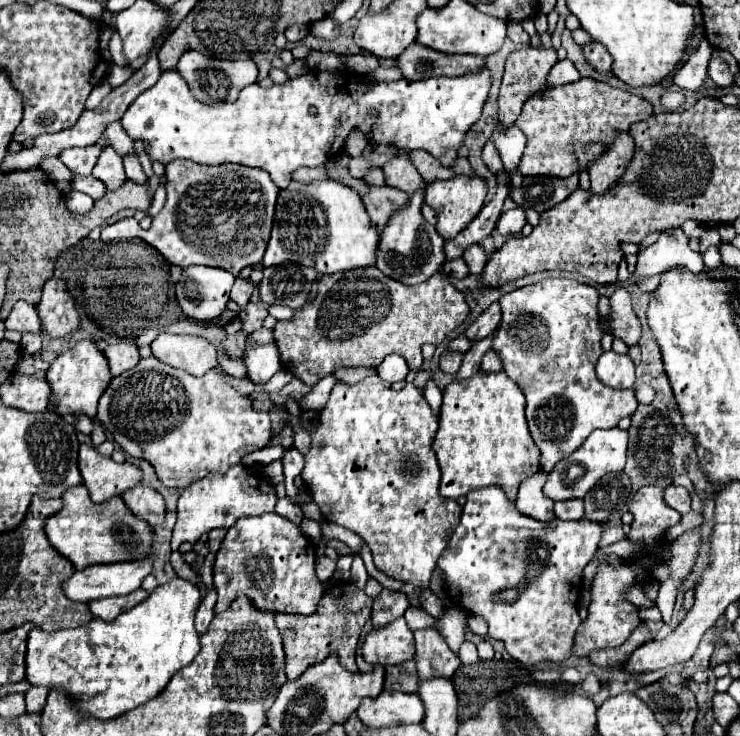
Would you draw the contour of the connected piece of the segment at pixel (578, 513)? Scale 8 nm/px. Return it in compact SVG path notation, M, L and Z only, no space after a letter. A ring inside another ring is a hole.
M563 500L555 502L555 514L561 520L579 520L583 518L583 502L581 500Z

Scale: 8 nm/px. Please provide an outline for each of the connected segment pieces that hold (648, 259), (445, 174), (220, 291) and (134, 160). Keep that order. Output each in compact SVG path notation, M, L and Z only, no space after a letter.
M681 228L665 230L655 244L637 254L637 268L631 280L637 284L641 278L657 276L673 268L687 268L693 274L705 270L701 254L689 248L687 236Z
M411 150L409 158L413 162L413 166L419 170L421 178L429 184L435 178L437 180L448 180L455 176L455 172L451 168L445 168L439 164L437 158L433 158L431 154L427 154L425 150Z
M187 266L183 270L181 282L175 286L177 302L183 310L183 314L189 316L189 318L195 318L195 320L201 320L201 322L219 318L221 312L227 308L229 292L231 292L233 282L235 282L235 276L227 270L209 268L209 266Z
M125 156L123 158L123 164L125 164L125 174L127 174L127 178L131 182L135 182L135 184L147 182L147 176L145 176L145 172L143 172L137 156Z

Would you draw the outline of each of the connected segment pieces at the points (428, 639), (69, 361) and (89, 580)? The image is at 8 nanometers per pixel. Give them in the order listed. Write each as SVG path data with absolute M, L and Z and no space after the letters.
M435 628L417 630L415 644L415 662L421 682L427 678L451 678L461 664Z
M79 340L73 348L69 348L65 354L57 356L51 368L47 370L47 382L51 384L51 390L57 398L57 414L61 416L75 416L75 414L87 414L89 418L95 418L97 414L97 402L103 394L103 390L111 382L111 372L105 354L97 348L93 340Z
M153 554L137 562L117 562L117 564L95 564L85 570L77 570L67 578L61 588L69 600L91 602L105 596L123 596L137 590L153 568Z

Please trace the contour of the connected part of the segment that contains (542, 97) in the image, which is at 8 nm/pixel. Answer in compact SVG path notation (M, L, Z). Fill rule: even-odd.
M581 78L571 84L551 86L523 104L515 126L525 132L527 148L519 162L523 176L555 176L569 178L589 166L619 132L629 132L633 122L645 120L653 114L651 102L635 94L623 92L593 78Z

